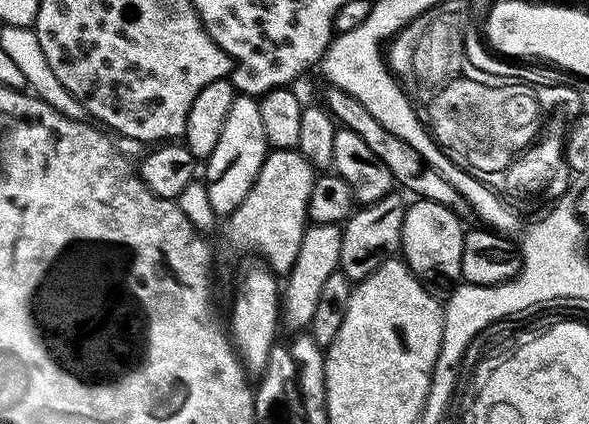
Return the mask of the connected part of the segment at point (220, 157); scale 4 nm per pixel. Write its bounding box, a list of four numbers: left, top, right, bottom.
[203,95,267,217]

